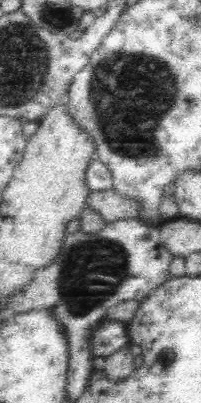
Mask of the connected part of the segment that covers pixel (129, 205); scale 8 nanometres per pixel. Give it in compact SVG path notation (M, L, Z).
M113 188L107 191L90 191L86 205L101 214L105 223L111 220L139 218L138 199L129 199Z

